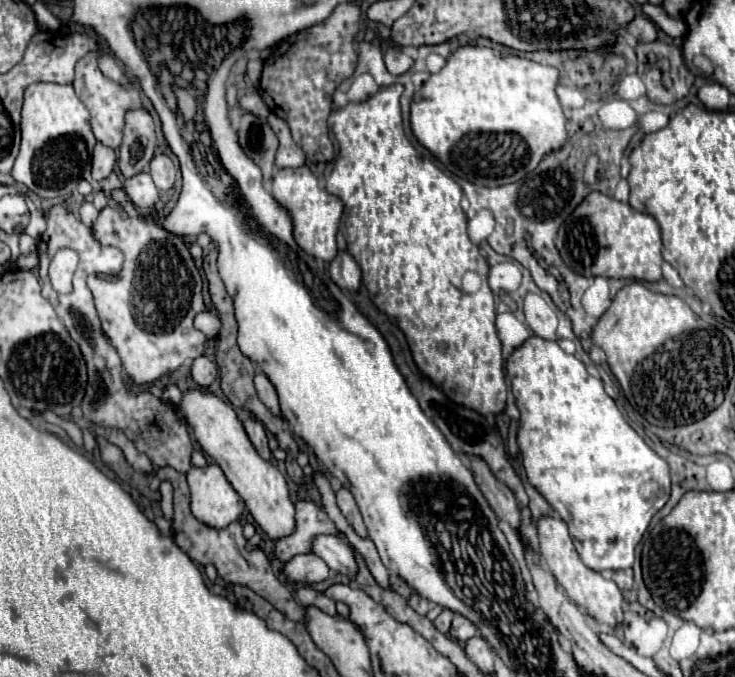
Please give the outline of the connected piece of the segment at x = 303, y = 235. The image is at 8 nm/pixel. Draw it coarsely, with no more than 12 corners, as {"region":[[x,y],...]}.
{"region":[[307,166],[277,170],[273,196],[317,260],[337,254],[341,200]]}

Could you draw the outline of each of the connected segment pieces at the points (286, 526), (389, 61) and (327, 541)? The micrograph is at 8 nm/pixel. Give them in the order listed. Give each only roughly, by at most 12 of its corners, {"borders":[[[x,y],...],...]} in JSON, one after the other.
{"borders":[[[205,388],[183,392],[203,452],[273,540],[295,532],[275,464],[235,410]],[[397,46],[389,48],[383,58],[393,74],[405,74],[413,58]],[[333,534],[315,536],[311,552],[355,578],[357,562],[347,542]]]}

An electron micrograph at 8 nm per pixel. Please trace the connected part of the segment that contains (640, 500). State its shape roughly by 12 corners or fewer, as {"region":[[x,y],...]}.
{"region":[[555,340],[505,370],[527,480],[585,566],[631,568],[667,462]]}

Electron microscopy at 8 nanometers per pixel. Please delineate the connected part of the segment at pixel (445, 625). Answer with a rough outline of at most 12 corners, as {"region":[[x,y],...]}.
{"region":[[443,612],[433,620],[439,632],[447,634],[453,612]]}

